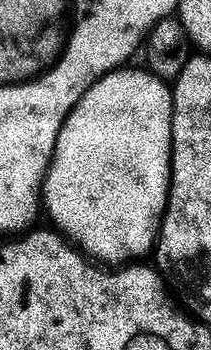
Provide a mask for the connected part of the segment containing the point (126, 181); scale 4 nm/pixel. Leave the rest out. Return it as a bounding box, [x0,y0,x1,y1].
[40,68,174,264]

